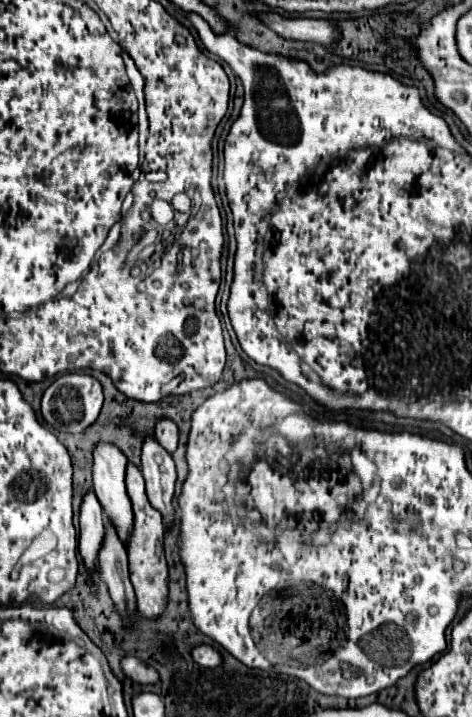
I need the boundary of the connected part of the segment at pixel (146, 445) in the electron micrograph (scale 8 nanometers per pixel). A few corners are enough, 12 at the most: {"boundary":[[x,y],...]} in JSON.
{"boundary":[[142,437],[142,475],[150,503],[172,517],[172,455]]}

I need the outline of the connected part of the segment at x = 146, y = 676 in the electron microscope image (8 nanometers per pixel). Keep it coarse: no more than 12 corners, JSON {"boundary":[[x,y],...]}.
{"boundary":[[132,655],[122,657],[122,671],[136,683],[156,683],[158,673]]}

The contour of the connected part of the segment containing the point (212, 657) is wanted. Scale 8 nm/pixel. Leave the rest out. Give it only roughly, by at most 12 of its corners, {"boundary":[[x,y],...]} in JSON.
{"boundary":[[210,645],[192,649],[192,659],[202,667],[216,667],[220,653]]}

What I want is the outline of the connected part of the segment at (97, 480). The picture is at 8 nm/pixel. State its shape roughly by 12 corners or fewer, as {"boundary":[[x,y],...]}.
{"boundary":[[114,443],[92,449],[94,493],[128,537],[132,507],[124,487],[126,455]]}

